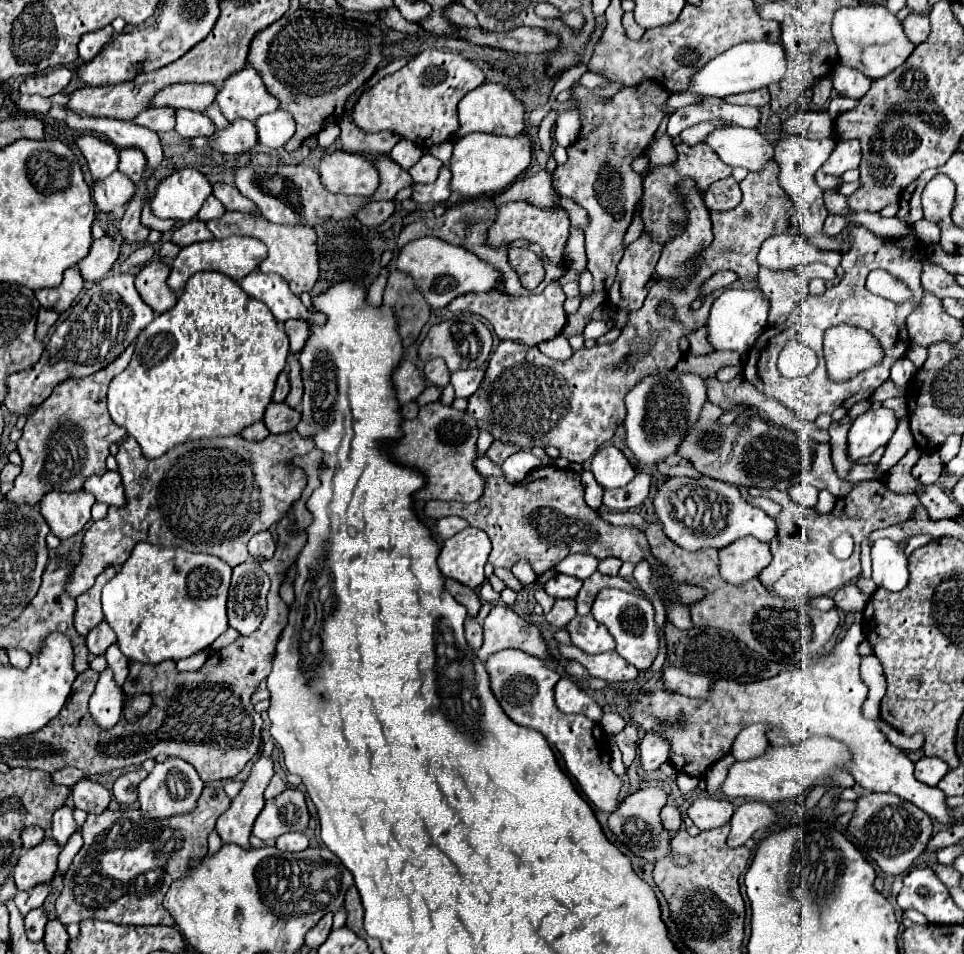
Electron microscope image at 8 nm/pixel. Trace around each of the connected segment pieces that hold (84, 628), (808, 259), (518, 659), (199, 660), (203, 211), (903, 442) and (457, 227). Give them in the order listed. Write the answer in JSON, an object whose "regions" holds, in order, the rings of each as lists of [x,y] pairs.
{"regions":[[[[108,566],[98,578],[96,584],[86,590],[84,594],[80,594],[76,598],[76,612],[74,612],[74,628],[80,636],[86,636],[96,624],[100,624],[104,620],[102,616],[102,606],[100,606],[100,592],[102,588],[116,576],[116,570],[112,566]]],[[[791,234],[770,236],[758,254],[758,264],[772,270],[790,270],[812,262],[824,262],[838,268],[840,260],[842,254],[820,254],[820,250],[810,246],[801,235]]],[[[500,650],[486,660],[486,670],[490,674],[492,692],[504,712],[520,726],[534,728],[544,734],[544,738],[560,750],[568,772],[578,780],[582,792],[596,804],[602,812],[616,810],[616,796],[620,792],[620,780],[610,768],[610,746],[602,728],[582,714],[564,714],[554,702],[554,684],[560,678],[558,672],[542,664],[542,660],[524,654],[522,650]]],[[[204,650],[204,652],[196,652],[194,656],[176,662],[176,668],[178,668],[180,672],[182,672],[182,670],[198,670],[198,668],[204,666],[206,660],[208,660],[208,652],[206,652],[206,650]]],[[[208,196],[206,202],[204,202],[204,206],[198,212],[198,220],[208,222],[208,220],[214,220],[214,218],[220,218],[224,212],[226,212],[224,206],[220,206],[220,202],[214,196]]],[[[904,418],[904,420],[900,420],[894,436],[890,438],[886,452],[884,452],[882,460],[878,462],[878,470],[882,470],[882,474],[886,474],[912,446],[914,446],[914,438],[910,432],[910,424],[908,424],[908,418]]],[[[480,196],[480,198],[472,198],[472,200],[466,200],[466,202],[460,202],[460,204],[454,204],[450,206],[444,216],[440,218],[432,218],[432,220],[418,220],[418,222],[412,222],[408,224],[402,232],[400,232],[400,238],[398,238],[398,248],[402,248],[404,244],[412,242],[412,240],[418,240],[418,238],[424,238],[424,236],[436,236],[436,238],[442,238],[446,242],[452,242],[452,244],[458,244],[458,246],[464,246],[472,252],[476,252],[476,256],[482,256],[486,258],[486,262],[492,262],[494,266],[500,266],[500,270],[504,270],[504,292],[512,294],[512,296],[532,296],[532,294],[540,294],[544,290],[544,286],[548,286],[548,282],[554,282],[554,280],[560,280],[566,270],[562,270],[560,266],[546,274],[546,280],[534,288],[534,290],[518,290],[522,288],[520,284],[520,276],[514,272],[514,268],[508,264],[508,246],[504,246],[502,250],[500,248],[490,248],[486,244],[486,234],[488,234],[488,228],[496,222],[496,212],[498,212],[498,206],[494,204],[494,196]]]]}

